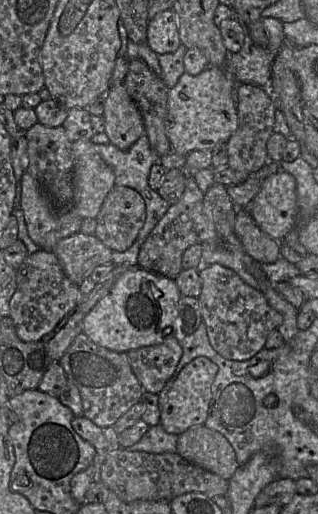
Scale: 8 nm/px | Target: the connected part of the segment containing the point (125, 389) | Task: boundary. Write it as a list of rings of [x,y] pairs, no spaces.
[[[83,332],[74,338],[58,362],[63,368],[68,381],[72,382],[80,393],[83,416],[91,420],[97,426],[113,426],[125,412],[142,400],[145,391],[131,369],[127,353],[115,352],[98,346]]]

